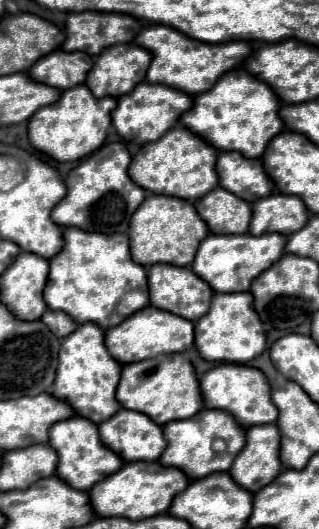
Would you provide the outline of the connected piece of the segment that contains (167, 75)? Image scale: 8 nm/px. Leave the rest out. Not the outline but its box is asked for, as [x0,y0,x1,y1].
[134,25,252,97]

